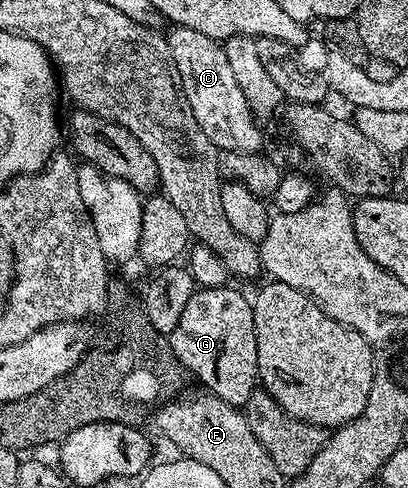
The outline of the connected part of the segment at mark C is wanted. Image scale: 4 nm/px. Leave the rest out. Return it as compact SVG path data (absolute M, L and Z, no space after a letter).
M175 26L168 30L165 37L173 52L173 64L177 64L183 91L189 100L189 108L193 108L197 124L201 124L201 132L205 132L221 152L260 153L264 149L263 130L255 123L257 115L245 100L241 84L237 84L229 56L225 56L222 45L191 28Z

